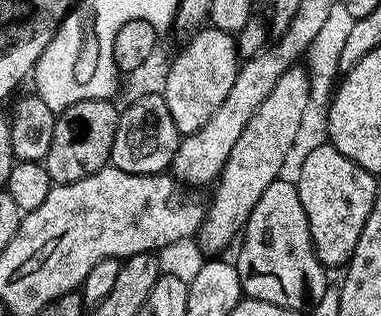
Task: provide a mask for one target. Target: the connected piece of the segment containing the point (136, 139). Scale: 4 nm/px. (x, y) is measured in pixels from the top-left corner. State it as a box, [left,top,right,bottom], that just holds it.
[109,93,179,176]

